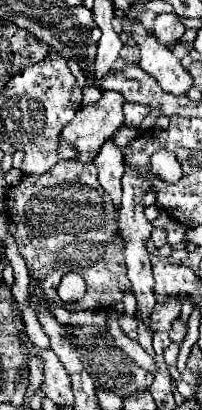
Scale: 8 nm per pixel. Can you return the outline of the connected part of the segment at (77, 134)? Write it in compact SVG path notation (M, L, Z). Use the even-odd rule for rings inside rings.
M105 92L93 106L83 106L77 110L75 118L63 128L61 138L75 144L79 162L89 164L101 150L101 144L123 126L123 104L125 98L121 92Z

